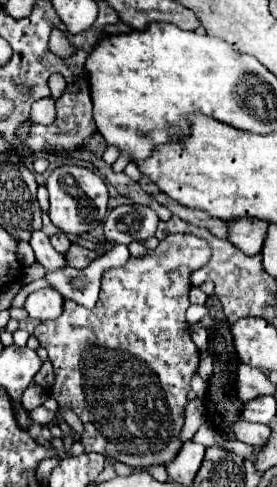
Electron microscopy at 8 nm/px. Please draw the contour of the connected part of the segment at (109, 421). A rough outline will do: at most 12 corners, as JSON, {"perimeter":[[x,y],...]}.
{"perimeter":[[172,234],[34,330],[86,452],[180,450],[186,310],[210,244]]}

